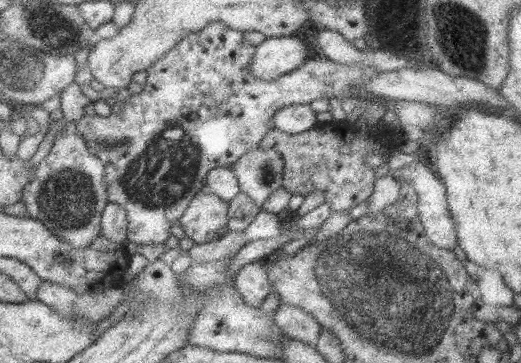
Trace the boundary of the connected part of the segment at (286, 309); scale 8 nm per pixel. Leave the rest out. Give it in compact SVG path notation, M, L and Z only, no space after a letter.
M280 303L271 320L275 323L280 333L288 339L300 341L314 346L318 341L318 335L322 331L309 313L302 311L296 306Z

